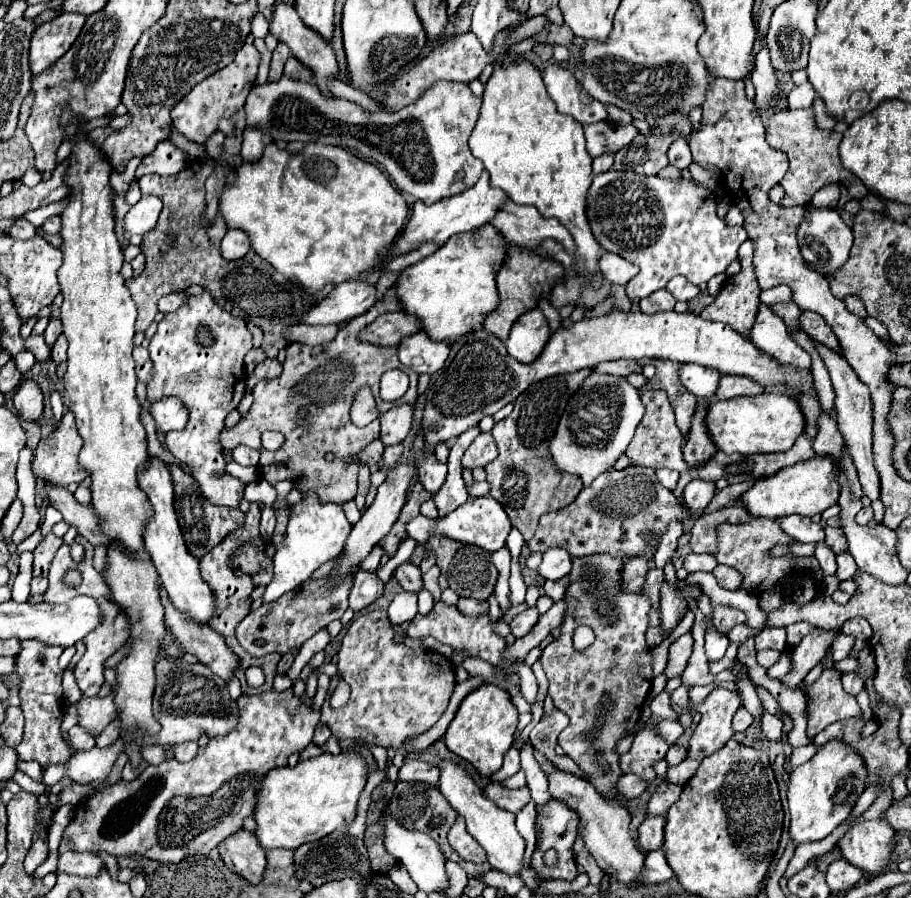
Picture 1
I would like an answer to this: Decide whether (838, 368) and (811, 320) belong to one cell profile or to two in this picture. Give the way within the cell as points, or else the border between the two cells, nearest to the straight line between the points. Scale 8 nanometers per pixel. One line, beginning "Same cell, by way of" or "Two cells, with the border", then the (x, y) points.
Two cells, with the border (813, 339), (818, 340), (819, 342), (821, 342), (821, 344), (827, 346), (827, 348), (833, 350), (833, 352), (837, 352), (837, 354), (842, 355)

